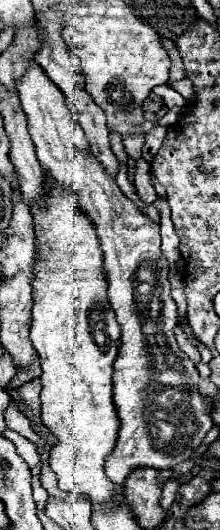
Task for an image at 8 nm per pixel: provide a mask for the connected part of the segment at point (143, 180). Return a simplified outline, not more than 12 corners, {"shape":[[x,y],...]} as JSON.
{"shape":[[144,158],[136,162],[138,196],[148,204],[158,196],[150,182],[150,162]]}

